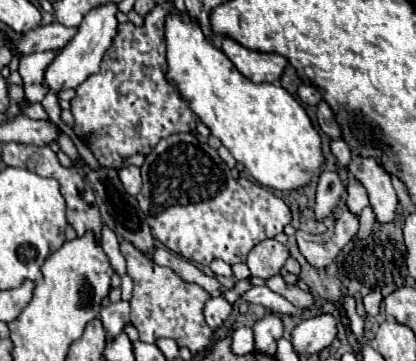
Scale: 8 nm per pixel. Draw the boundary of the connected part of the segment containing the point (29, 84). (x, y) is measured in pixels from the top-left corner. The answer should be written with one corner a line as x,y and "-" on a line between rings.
39,52
23,56
19,62
19,74
23,78
23,92
25,102
35,104
41,102
47,94
47,88
43,86
43,72
53,62
57,52

